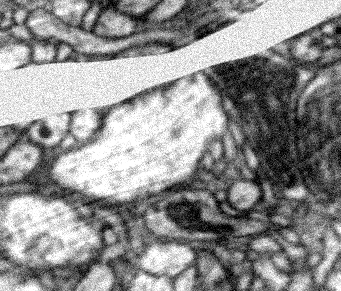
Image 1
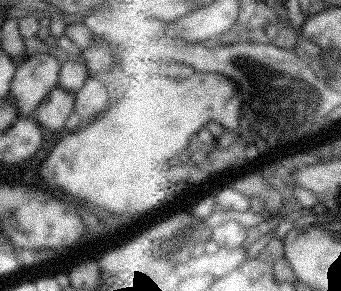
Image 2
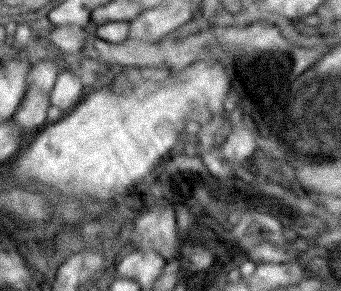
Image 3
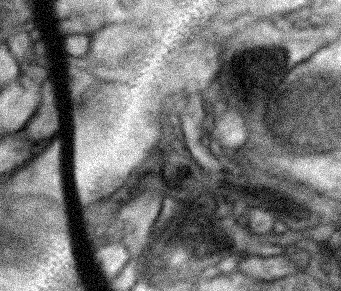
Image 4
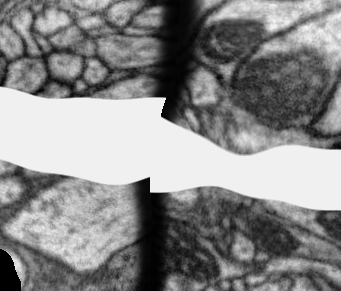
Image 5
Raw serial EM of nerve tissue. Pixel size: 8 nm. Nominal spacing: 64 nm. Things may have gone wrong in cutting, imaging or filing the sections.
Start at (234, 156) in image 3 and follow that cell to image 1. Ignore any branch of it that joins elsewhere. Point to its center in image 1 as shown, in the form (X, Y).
(244, 196)

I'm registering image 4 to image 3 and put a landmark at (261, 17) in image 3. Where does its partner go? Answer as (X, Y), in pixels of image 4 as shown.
(250, 9)

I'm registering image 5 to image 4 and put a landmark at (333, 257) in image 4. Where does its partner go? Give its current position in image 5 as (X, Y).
(315, 285)

